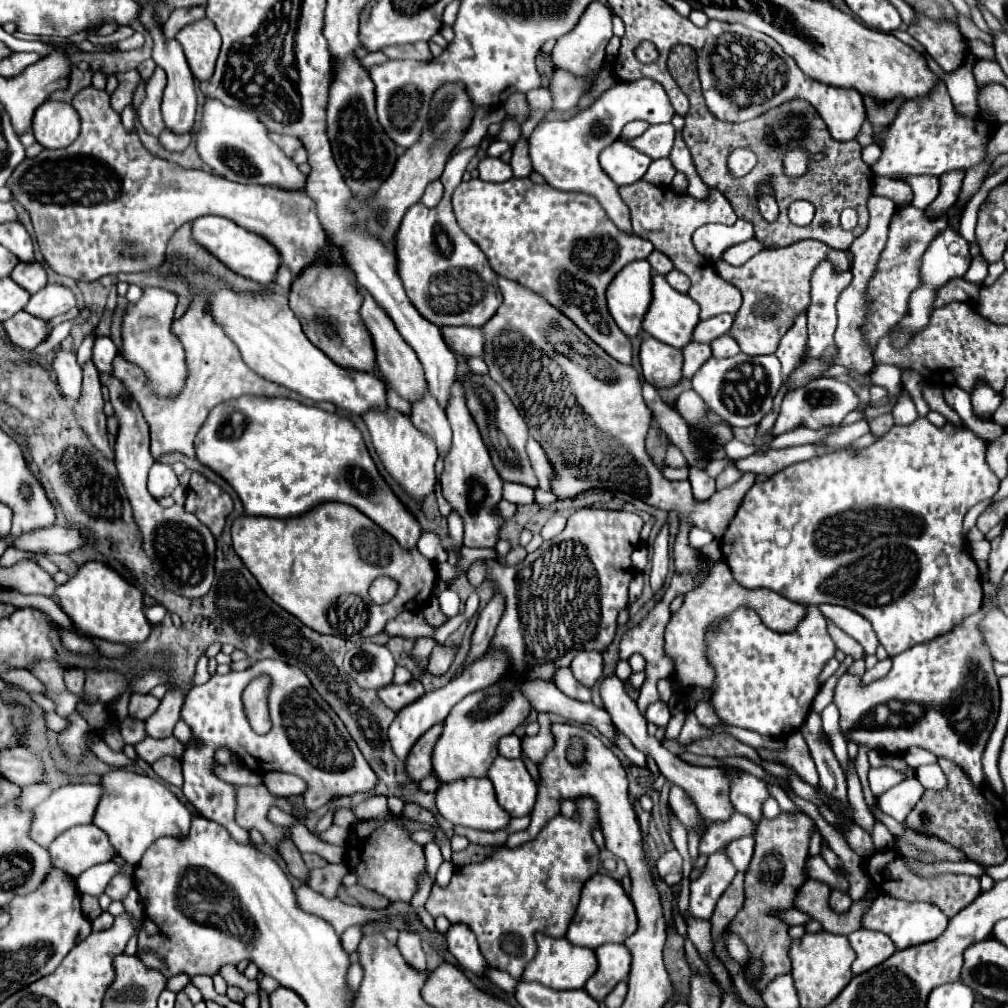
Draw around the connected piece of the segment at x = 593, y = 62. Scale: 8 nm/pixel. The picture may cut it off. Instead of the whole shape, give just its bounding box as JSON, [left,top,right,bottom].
[552,1,614,75]

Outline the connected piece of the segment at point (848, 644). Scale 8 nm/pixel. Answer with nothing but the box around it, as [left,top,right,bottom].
[828,621,864,659]

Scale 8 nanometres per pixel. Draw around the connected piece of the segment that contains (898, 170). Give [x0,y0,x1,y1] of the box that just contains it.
[872,85,994,179]

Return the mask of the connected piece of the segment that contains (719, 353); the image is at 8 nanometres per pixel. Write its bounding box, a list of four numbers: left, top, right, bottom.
[710,335,740,359]

